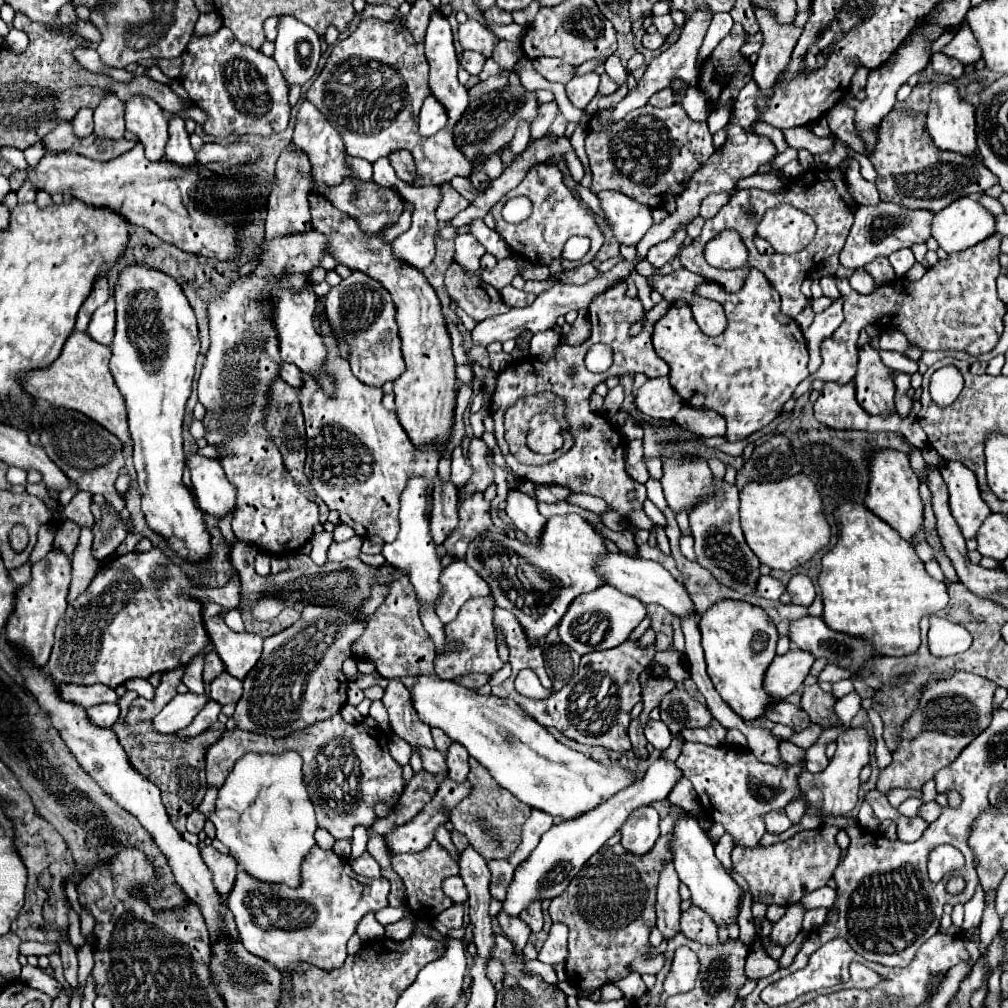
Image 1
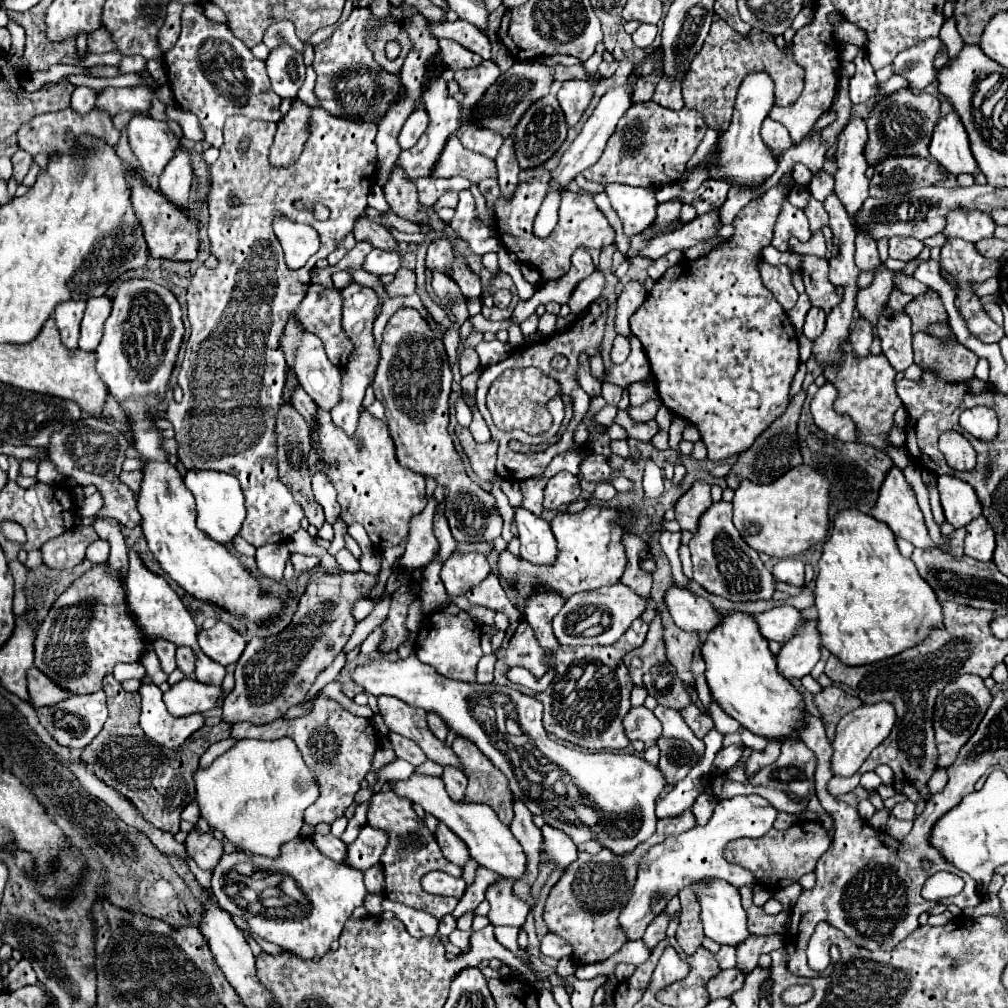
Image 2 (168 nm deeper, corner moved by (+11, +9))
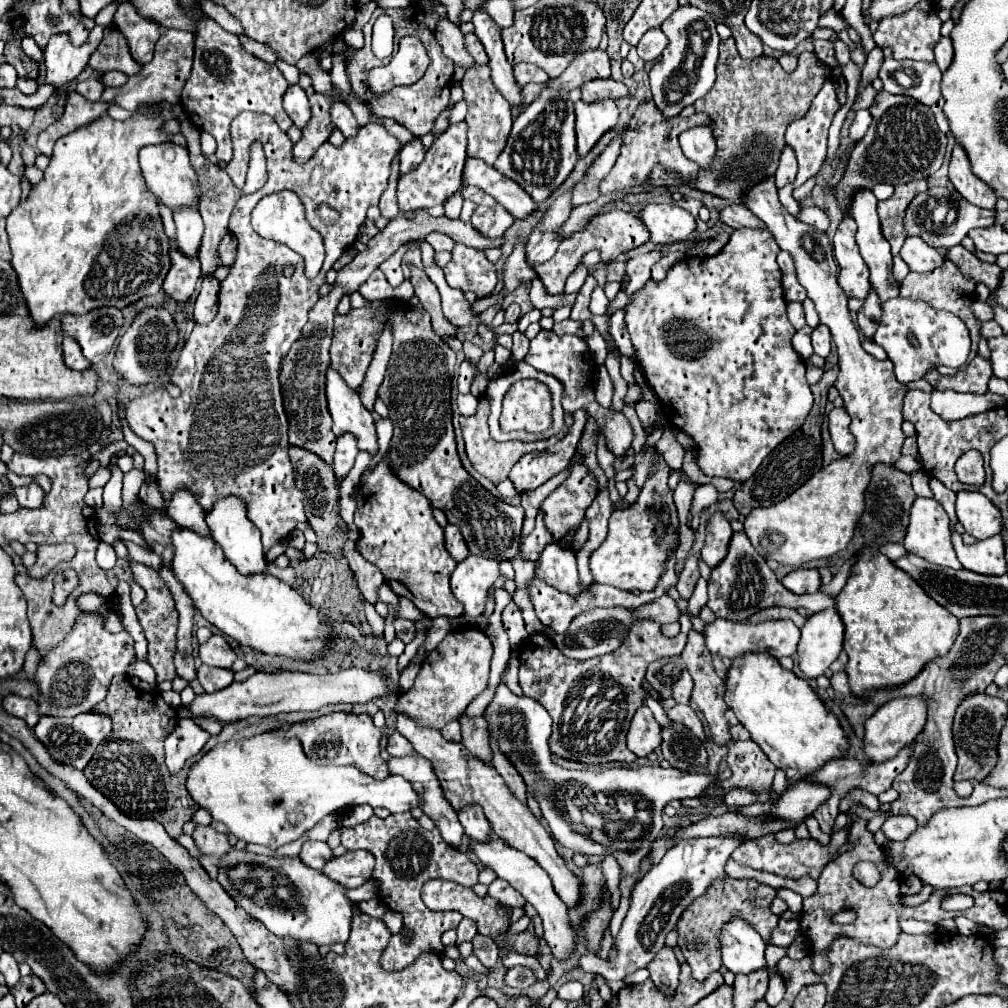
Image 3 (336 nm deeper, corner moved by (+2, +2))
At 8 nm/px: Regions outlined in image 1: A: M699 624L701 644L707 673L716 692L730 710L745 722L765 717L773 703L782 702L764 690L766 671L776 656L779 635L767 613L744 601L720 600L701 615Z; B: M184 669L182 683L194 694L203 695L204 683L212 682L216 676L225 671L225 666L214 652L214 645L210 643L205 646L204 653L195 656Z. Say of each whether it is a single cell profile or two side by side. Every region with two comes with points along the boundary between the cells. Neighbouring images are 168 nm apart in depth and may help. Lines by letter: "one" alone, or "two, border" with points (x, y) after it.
A: one
B: two, border (213, 651), (209, 651), (203, 657), (201, 672), (203, 683)

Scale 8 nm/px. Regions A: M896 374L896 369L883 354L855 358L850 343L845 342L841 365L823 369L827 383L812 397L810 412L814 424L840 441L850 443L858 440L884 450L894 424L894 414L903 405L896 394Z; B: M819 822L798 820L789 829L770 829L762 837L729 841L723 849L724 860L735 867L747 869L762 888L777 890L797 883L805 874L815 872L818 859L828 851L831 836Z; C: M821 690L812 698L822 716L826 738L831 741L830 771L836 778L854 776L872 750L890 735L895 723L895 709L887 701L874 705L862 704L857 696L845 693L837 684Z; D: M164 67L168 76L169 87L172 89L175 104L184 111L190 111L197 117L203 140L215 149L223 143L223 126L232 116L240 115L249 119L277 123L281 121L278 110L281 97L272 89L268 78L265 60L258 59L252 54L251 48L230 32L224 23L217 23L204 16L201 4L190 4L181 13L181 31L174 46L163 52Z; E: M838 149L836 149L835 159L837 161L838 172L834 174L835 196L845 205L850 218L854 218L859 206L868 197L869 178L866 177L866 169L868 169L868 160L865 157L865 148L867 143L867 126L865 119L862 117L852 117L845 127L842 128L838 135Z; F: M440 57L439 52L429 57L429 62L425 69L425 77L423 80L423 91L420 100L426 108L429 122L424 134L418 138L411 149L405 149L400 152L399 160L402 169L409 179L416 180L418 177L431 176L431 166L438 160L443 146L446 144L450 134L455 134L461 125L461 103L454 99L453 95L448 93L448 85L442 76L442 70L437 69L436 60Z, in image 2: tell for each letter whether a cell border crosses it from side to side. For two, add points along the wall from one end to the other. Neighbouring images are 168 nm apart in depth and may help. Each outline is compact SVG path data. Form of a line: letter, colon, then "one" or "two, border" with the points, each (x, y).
A: two, border (827, 382), (829, 381), (837, 391), (833, 406), (853, 420), (860, 433), (857, 439)
B: one
C: two, border (862, 704), (850, 710), (837, 723), (831, 742)
D: one
E: one
F: one

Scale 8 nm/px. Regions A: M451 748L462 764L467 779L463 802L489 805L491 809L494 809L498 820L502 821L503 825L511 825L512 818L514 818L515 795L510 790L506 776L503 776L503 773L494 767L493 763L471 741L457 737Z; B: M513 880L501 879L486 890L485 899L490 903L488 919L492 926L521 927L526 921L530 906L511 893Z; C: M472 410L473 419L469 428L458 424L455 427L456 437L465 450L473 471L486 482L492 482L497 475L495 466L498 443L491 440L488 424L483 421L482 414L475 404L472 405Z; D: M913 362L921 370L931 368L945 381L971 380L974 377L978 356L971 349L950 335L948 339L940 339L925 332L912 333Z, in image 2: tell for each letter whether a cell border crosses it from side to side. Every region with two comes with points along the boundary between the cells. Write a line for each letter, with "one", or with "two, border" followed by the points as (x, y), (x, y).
A: one
B: one
C: two, border (469, 428), (470, 434), (478, 442), (491, 440)
D: one

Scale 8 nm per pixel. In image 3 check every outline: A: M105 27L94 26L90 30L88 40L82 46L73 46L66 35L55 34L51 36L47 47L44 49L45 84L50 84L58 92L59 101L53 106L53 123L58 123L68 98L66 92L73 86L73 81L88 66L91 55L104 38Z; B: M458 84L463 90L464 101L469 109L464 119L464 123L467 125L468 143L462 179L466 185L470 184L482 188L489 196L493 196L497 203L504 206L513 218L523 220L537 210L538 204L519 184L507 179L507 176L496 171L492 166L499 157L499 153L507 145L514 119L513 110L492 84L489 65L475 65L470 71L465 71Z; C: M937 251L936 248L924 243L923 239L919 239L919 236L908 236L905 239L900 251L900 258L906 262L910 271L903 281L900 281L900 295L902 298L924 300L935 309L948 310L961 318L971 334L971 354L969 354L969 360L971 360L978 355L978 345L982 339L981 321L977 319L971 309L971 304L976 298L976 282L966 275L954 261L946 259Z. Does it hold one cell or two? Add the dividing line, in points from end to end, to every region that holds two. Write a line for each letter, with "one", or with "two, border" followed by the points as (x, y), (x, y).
A: one
B: two, border (467, 157), (480, 158), (491, 165)
C: two, border (946, 259), (929, 271), (910, 271)

